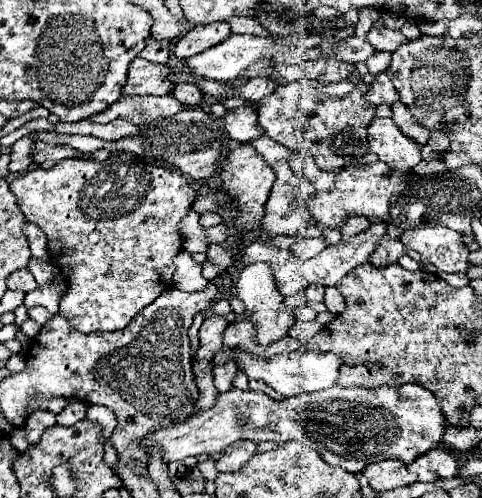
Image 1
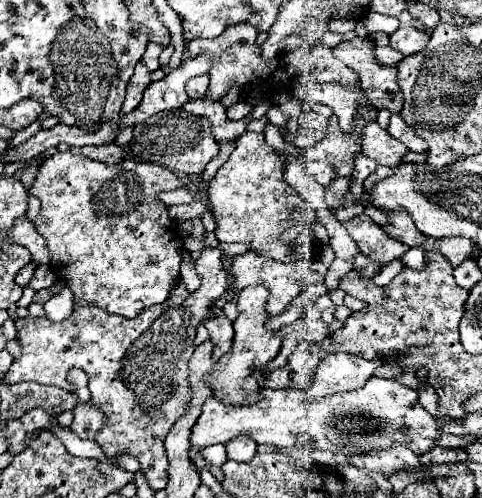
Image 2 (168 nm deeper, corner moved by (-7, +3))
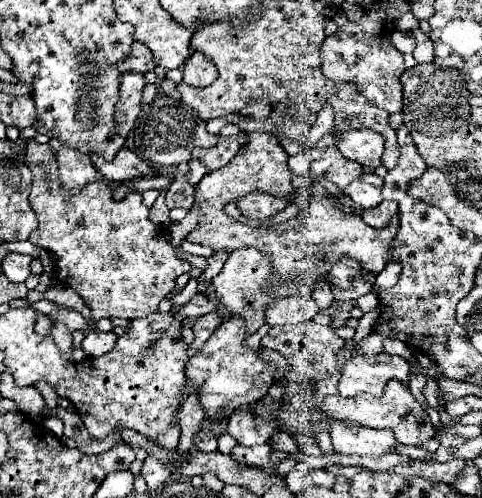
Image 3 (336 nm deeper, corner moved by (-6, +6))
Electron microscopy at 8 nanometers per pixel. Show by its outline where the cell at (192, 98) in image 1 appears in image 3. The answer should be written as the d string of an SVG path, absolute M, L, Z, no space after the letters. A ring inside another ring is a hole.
M193 52L183 64L183 82L193 88L205 88L215 82L217 70L215 66L199 52Z

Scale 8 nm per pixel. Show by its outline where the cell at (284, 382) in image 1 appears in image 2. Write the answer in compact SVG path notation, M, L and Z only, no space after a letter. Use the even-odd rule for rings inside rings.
M332 353L326 357L316 371L316 381L310 387L314 397L330 397L342 391L354 391L366 385L374 371L382 365L382 359L366 361L360 355Z

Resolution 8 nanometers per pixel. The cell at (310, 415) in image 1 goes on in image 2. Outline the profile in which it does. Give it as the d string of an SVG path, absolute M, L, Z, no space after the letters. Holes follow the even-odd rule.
M372 377L362 389L340 393L336 397L314 399L308 391L296 387L262 389L264 399L254 405L224 405L216 397L208 399L202 415L192 429L192 447L208 447L226 443L238 435L248 435L256 443L270 443L276 447L292 447L298 437L308 437L314 447L330 453L354 455L368 449L388 449L400 443L416 455L432 449L434 439L440 435L440 421L432 417L420 403L418 393L404 387L396 379Z

